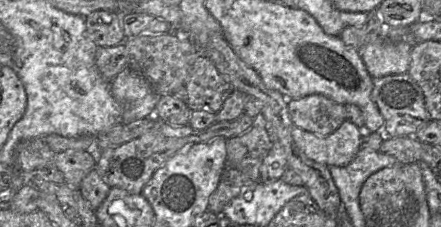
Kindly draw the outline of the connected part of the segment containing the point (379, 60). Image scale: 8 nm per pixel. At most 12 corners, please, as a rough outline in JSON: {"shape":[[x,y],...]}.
{"shape":[[376,40],[358,53],[370,76],[407,73],[412,47]]}

